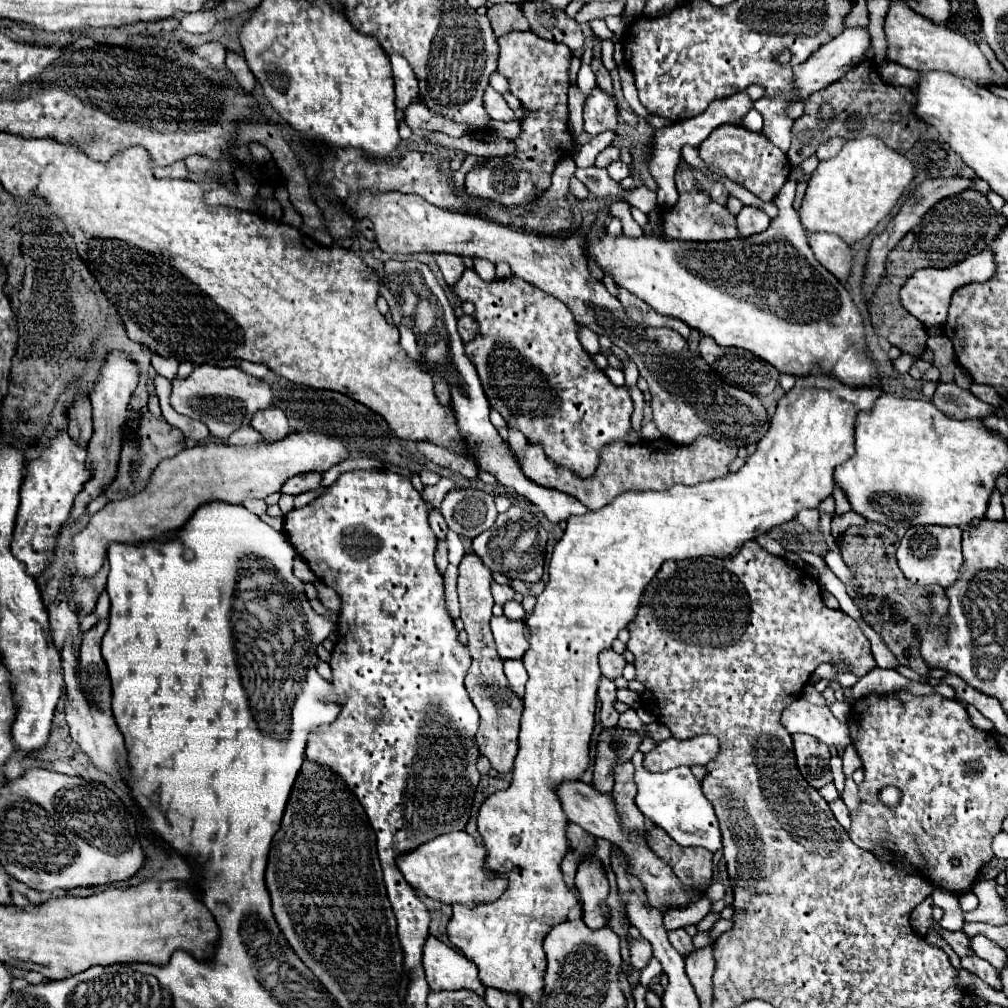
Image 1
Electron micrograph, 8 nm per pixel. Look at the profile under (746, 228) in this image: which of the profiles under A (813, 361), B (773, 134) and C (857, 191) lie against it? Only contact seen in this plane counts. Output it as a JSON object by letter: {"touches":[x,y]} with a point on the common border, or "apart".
{"A":{"touches":[757,233]},"B":"apart","C":"apart"}

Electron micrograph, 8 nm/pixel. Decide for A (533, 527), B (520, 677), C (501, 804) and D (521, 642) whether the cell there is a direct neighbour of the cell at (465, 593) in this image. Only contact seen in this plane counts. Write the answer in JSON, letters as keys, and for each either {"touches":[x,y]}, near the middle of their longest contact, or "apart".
{"A":{"touches":[481,561]},"B":{"touches":[508,682]},"C":{"touches":[518,736]},"D":{"touches":[493,640]}}

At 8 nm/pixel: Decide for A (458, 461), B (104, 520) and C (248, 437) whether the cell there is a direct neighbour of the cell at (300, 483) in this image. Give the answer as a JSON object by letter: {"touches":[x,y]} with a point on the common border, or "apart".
{"A":"apart","B":{"touches":[299,474]},"C":"apart"}

